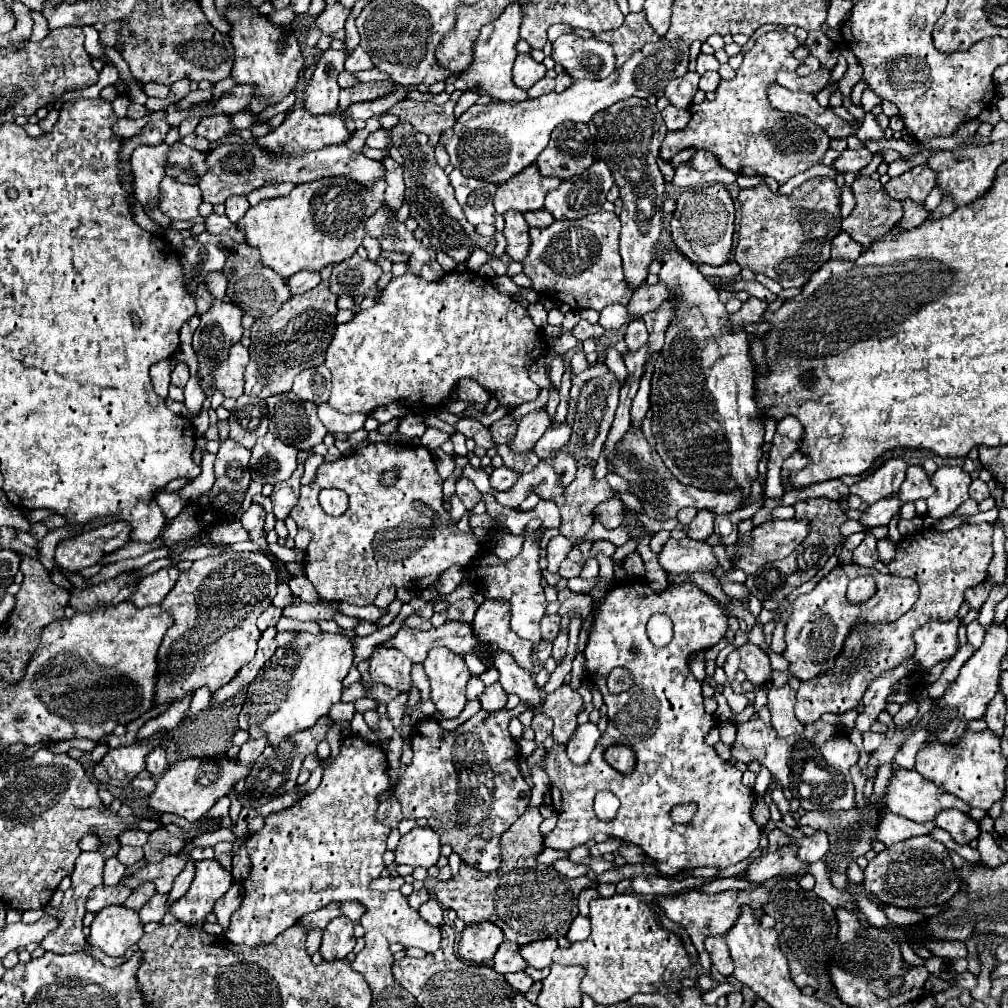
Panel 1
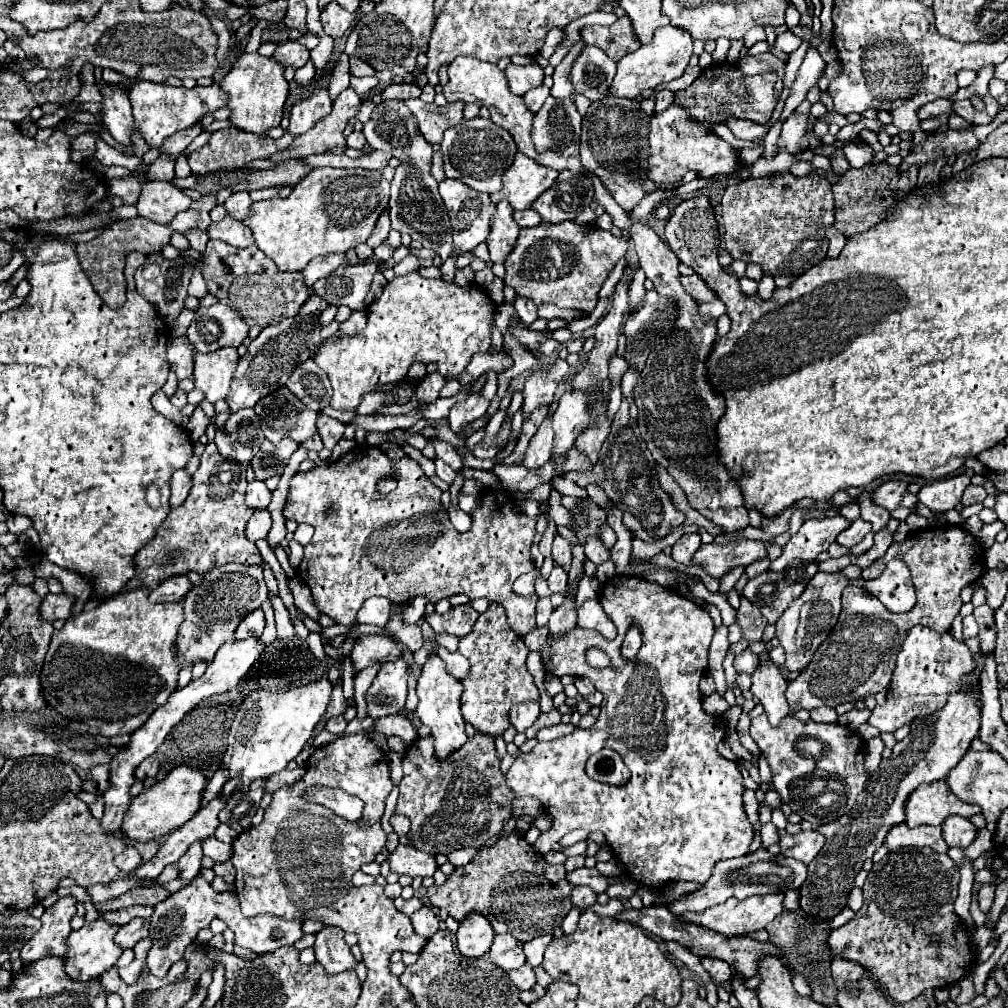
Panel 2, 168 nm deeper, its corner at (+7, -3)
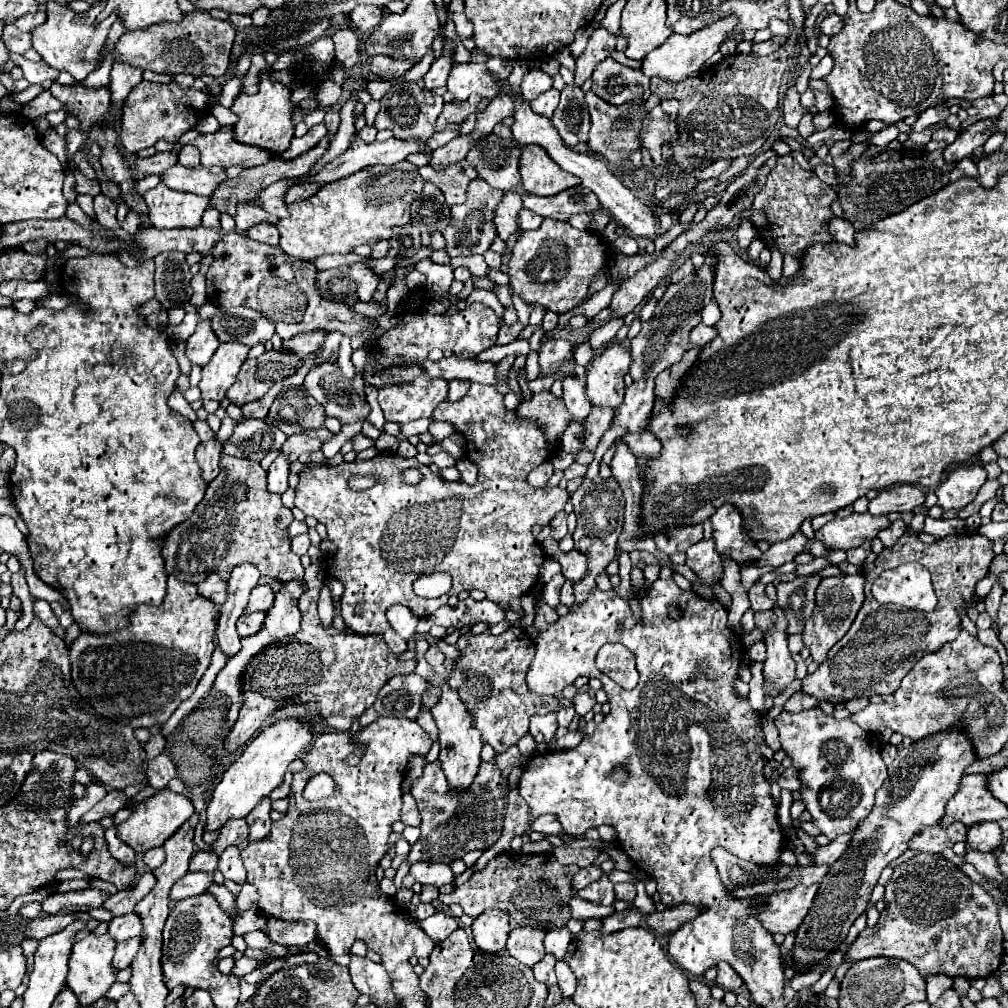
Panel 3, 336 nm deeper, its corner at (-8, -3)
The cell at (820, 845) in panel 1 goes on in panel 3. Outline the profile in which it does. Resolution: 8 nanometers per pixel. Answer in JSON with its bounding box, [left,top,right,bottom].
[812,834,850,866]

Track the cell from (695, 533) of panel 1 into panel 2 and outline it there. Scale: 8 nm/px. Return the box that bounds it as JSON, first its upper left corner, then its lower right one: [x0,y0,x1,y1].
[671,534,702,566]

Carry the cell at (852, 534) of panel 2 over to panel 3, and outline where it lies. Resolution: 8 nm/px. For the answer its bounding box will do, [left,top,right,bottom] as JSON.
[846,542,870,566]

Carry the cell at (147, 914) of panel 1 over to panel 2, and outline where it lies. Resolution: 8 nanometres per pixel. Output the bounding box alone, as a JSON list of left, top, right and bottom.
[115,918,149,950]

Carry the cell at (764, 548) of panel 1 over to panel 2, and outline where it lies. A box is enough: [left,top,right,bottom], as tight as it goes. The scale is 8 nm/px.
[771,516,851,572]

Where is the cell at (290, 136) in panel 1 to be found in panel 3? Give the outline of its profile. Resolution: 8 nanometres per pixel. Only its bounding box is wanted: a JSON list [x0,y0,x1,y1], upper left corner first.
[194,126,276,168]

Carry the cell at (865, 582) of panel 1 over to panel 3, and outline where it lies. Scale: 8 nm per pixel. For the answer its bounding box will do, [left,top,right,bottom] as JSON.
[802,532,992,704]

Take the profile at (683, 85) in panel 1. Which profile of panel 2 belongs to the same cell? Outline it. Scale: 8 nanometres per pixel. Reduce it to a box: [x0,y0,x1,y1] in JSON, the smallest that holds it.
[655,90,673,112]

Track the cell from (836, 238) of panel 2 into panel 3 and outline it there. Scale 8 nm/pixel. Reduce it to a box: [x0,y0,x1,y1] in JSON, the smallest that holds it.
[828,218,856,246]

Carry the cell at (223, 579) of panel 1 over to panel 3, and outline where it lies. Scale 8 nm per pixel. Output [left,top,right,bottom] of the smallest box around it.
[244,586,274,614]

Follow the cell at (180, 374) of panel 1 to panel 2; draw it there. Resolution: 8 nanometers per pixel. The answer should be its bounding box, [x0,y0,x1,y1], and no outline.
[167,336,195,380]

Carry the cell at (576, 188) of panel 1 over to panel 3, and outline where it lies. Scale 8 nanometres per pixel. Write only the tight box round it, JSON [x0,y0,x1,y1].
[522,184,600,220]

